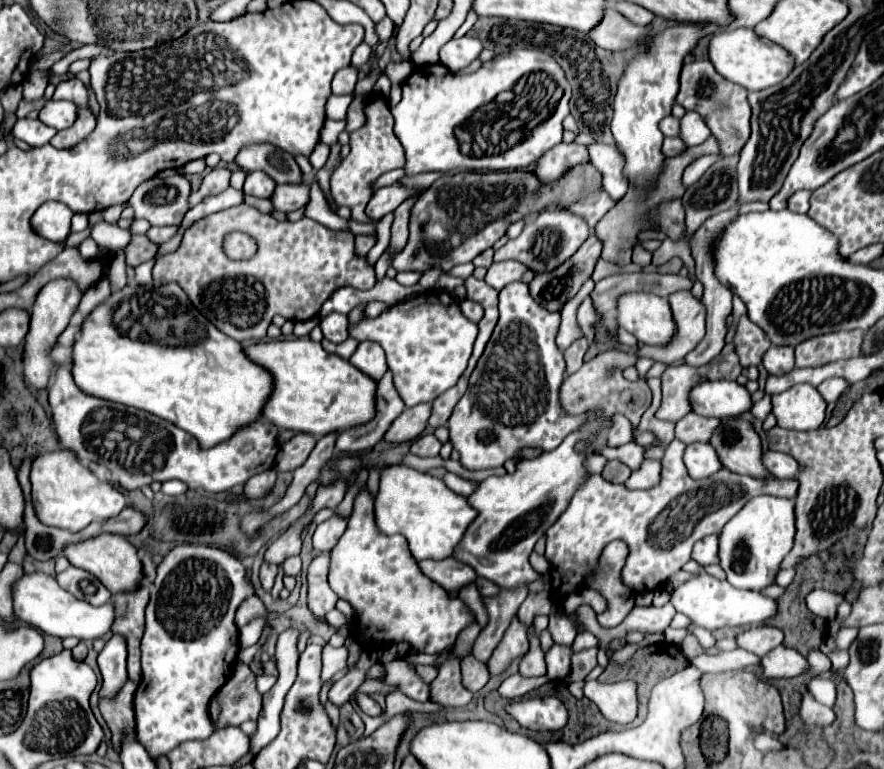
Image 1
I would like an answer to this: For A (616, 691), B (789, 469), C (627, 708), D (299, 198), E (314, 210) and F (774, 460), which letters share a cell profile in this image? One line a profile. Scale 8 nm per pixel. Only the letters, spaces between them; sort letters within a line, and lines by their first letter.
A C
B F
D
E

